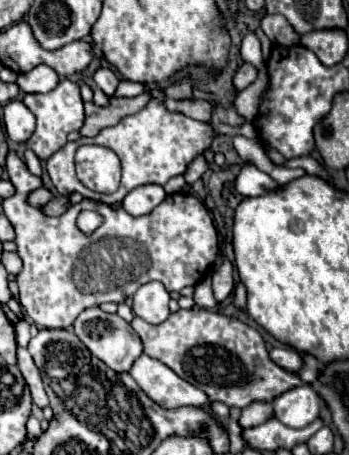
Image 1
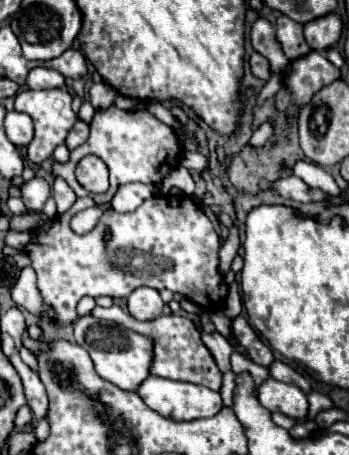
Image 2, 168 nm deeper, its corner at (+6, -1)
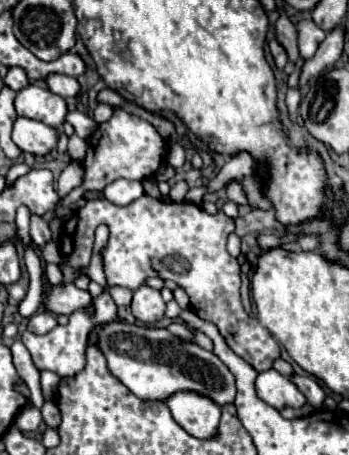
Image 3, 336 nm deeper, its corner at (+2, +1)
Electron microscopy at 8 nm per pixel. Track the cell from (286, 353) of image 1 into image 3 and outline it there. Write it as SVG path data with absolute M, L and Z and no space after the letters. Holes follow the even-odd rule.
M294 375L292 379L296 383L296 387L304 393L306 401L314 407L314 409L320 409L322 407L322 401L324 401L324 391L322 387L318 385L316 379L310 379L310 377L300 377L300 375Z

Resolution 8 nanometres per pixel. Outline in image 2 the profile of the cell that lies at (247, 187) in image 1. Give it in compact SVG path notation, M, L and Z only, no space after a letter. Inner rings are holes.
M286 175L280 177L272 183L272 191L284 199L290 201L298 201L298 203L310 203L310 201L322 201L324 197L328 197L324 191L320 189L312 189L308 187L300 177L296 175Z

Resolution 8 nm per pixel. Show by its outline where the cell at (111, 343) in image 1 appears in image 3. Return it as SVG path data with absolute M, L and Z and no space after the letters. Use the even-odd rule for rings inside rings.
M112 321L96 329L100 341L98 349L108 359L108 367L136 397L146 401L164 401L178 391L200 393L220 407L234 403L236 379L230 369L212 353L196 345L194 341L178 339L176 359L176 337L168 329L154 329L142 325L128 325L124 321Z

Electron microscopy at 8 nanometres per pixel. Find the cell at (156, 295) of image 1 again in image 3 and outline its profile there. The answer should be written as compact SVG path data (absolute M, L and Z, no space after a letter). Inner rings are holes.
M142 285L140 289L134 291L134 299L132 299L132 315L150 325L150 323L156 323L164 317L164 311L166 311L166 303L160 295L160 291L148 287L148 285Z

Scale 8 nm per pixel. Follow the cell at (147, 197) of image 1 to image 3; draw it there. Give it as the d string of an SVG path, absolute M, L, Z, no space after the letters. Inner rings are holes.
M116 179L110 185L104 187L104 197L114 205L128 205L134 199L144 195L144 187L140 181L128 181L128 179Z

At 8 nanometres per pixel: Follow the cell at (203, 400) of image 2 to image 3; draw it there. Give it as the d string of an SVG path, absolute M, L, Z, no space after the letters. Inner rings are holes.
M180 391L166 399L174 421L198 439L216 439L220 423L220 407L198 393Z

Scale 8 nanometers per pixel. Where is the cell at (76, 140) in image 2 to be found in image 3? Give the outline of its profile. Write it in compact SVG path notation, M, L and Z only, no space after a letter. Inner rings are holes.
M72 135L70 143L68 143L68 155L70 155L72 161L84 161L84 157L86 157L86 141L80 139L78 135Z

